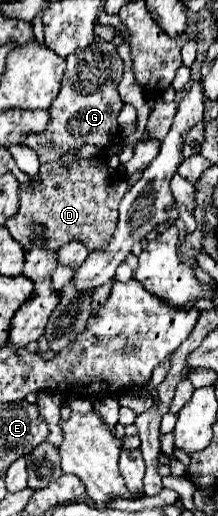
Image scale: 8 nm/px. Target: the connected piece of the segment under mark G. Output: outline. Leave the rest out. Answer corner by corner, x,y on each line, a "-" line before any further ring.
92,43
88,49
80,49
66,57
66,71
62,79
62,87
58,97
50,105
50,123
44,133
28,133
22,141
28,149
32,149
40,163
58,161
62,155
70,151
78,151
84,145
96,145
104,149
118,135
116,117
122,109
122,99
118,95
118,83
122,79
122,59
112,43

